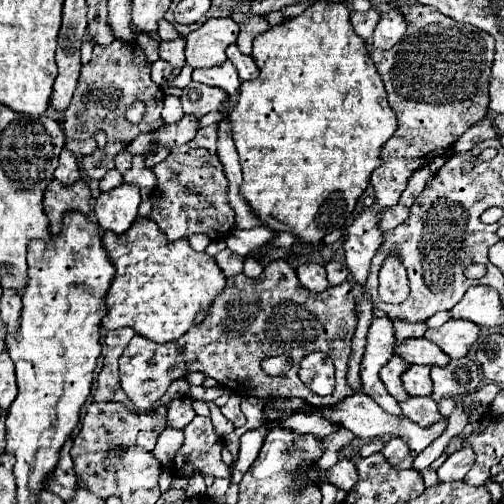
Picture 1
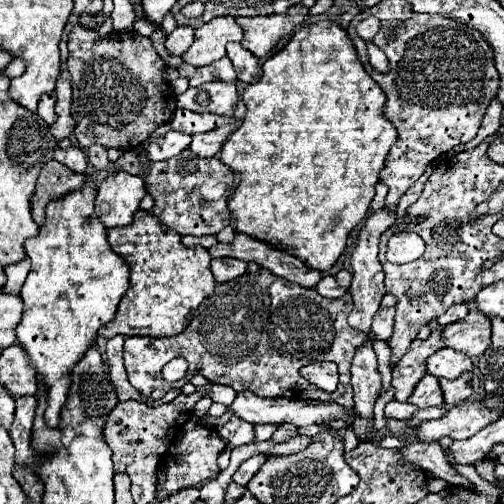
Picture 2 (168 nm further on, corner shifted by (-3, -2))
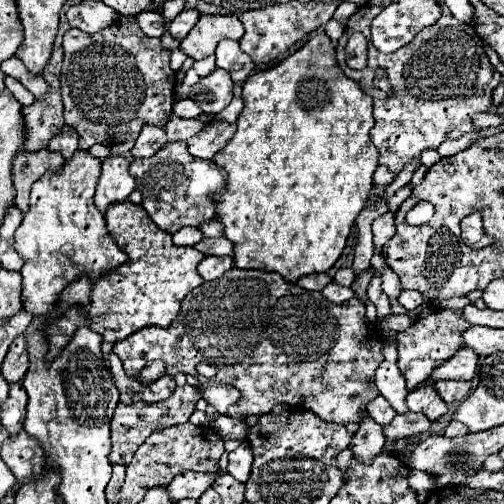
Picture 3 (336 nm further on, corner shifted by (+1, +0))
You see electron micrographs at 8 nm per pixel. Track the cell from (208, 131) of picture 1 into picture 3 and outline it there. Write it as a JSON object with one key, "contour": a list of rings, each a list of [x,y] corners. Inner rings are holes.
{"contour":[[[209,123],[197,135],[187,141],[189,153],[197,159],[213,159],[213,155],[227,145],[233,137],[235,125],[229,123]]]}

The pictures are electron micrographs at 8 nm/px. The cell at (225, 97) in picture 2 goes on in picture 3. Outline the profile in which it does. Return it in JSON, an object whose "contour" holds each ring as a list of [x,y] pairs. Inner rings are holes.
{"contour":[[[215,69],[207,77],[203,77],[197,85],[191,87],[189,97],[205,111],[205,113],[221,113],[233,99],[233,81],[225,69]]]}

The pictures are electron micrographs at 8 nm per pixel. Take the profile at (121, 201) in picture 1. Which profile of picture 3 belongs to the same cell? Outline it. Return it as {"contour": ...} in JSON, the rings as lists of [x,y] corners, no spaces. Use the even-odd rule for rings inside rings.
{"contour":[[[111,155],[101,163],[95,205],[99,211],[105,211],[111,203],[125,201],[135,191],[135,187],[135,177],[129,173],[129,161],[125,157]]]}

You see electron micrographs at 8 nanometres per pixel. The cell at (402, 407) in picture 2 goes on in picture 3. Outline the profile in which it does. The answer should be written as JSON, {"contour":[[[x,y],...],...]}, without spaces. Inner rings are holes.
{"contour":[[[375,397],[373,401],[369,401],[367,403],[367,415],[375,421],[375,423],[379,423],[379,425],[387,425],[397,413],[395,413],[395,409],[389,405],[389,401],[385,401],[385,397]]]}

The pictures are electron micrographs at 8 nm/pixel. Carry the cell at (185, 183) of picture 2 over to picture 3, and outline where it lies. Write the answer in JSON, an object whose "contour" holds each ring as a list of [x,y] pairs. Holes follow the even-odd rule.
{"contour":[[[169,141],[159,153],[147,159],[135,159],[129,167],[135,175],[137,189],[143,193],[143,209],[167,233],[175,233],[185,225],[199,227],[215,219],[213,193],[225,191],[225,171],[213,161],[201,161],[187,151],[185,141]]]}

